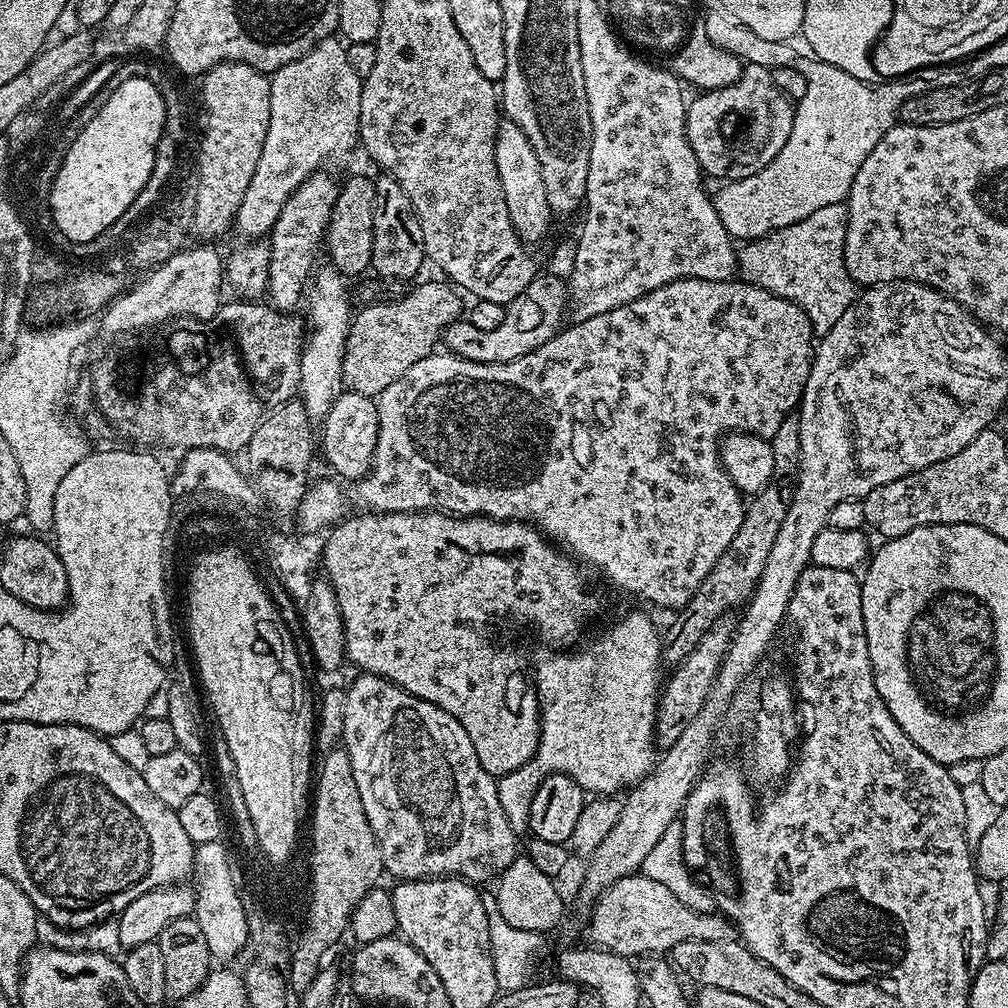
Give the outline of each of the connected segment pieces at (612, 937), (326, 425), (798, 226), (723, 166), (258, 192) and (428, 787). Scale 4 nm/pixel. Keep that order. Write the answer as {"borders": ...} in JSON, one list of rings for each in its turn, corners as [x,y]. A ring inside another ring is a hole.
{"borders":[[[[643,874],[624,876],[610,886],[591,905],[588,936],[597,948],[604,948],[619,956],[648,958],[652,952],[671,953],[678,942],[726,942],[737,939],[738,933],[731,920],[719,911],[690,910],[686,902],[678,902],[662,882]],[[593,907],[593,908],[592,908]]],[[[344,391],[330,406],[322,425],[324,433],[318,436],[318,444],[324,447],[324,456],[328,464],[337,472],[337,477],[345,476],[348,480],[359,482],[372,469],[374,446],[378,446],[378,410],[373,397],[363,396],[357,392]]],[[[847,203],[822,206],[822,210],[814,210],[814,214],[810,214],[810,218],[802,218],[802,222],[794,222],[776,232],[747,241],[736,257],[739,279],[757,284],[775,296],[792,300],[812,314],[827,304],[836,304],[840,300],[840,288],[836,283],[841,276],[838,270],[844,266],[847,225]]],[[[744,64],[740,77],[730,86],[710,88],[699,93],[696,101],[687,105],[684,130],[705,177],[717,176],[717,181],[741,180],[758,174],[774,153],[786,146],[794,126],[796,110],[778,86],[774,86],[771,68],[760,64]]],[[[339,39],[324,40],[315,48],[311,48],[302,58],[271,73],[270,79],[270,126],[266,130],[262,158],[258,158],[254,178],[250,178],[250,186],[246,189],[246,195],[242,197],[242,206],[238,206],[238,214],[234,221],[235,231],[240,231],[244,238],[267,237],[282,206],[286,206],[286,198],[290,198],[290,194],[299,184],[317,171],[323,165],[320,164],[323,160],[330,159],[335,152],[350,151],[352,143],[355,145],[358,140],[362,78],[354,74],[346,58],[346,47]]],[[[360,672],[352,685],[347,685],[346,718],[344,719],[344,734],[342,747],[350,758],[350,770],[354,770],[354,782],[358,782],[358,794],[362,798],[362,810],[366,810],[366,822],[370,822],[370,830],[374,830],[374,838],[382,850],[382,862],[385,873],[390,877],[397,876],[397,881],[426,880],[442,876],[459,876],[469,882],[480,880],[495,881],[500,873],[505,872],[518,855],[516,849],[517,833],[510,830],[510,822],[506,822],[506,814],[502,814],[502,806],[498,803],[497,777],[492,776],[478,762],[478,754],[474,754],[474,745],[470,742],[470,734],[462,730],[462,722],[446,710],[418,698],[414,694],[404,692],[397,684],[387,680],[385,676],[375,676],[369,672]]]]}

